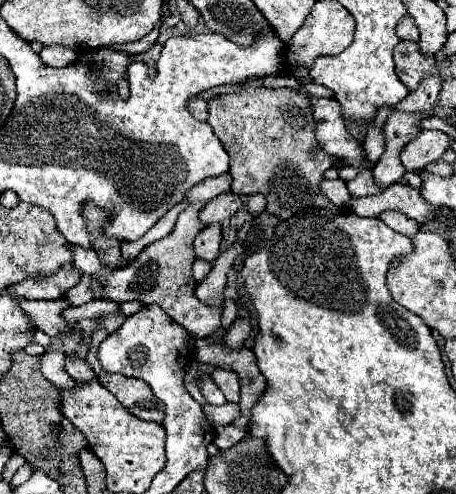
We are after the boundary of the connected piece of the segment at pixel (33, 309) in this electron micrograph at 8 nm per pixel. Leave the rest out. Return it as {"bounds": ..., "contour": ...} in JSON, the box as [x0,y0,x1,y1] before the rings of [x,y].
{"bounds":[17,298,73,336],"contour":[[[17,298],[21,310],[31,318],[31,324],[45,332],[47,336],[55,336],[59,332],[71,332],[73,324],[67,324],[61,318],[61,310],[69,306],[69,302],[65,298],[59,300],[25,300],[25,298]]]}

